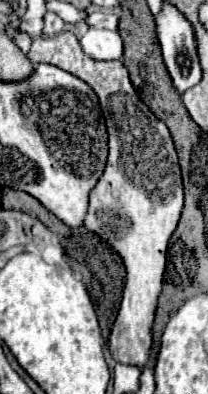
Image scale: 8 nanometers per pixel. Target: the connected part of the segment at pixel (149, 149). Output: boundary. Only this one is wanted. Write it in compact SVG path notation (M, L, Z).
M62 31L50 39L34 39L28 59L60 67L84 83L88 83L100 99L100 109L108 131L106 167L88 195L88 213L84 227L106 239L120 255L126 267L126 285L114 319L108 343L110 353L118 363L142 367L150 357L152 321L162 277L166 269L166 249L174 233L184 195L178 157L170 139L168 127L142 103L128 79L128 69L122 61L90 61L74 33Z

